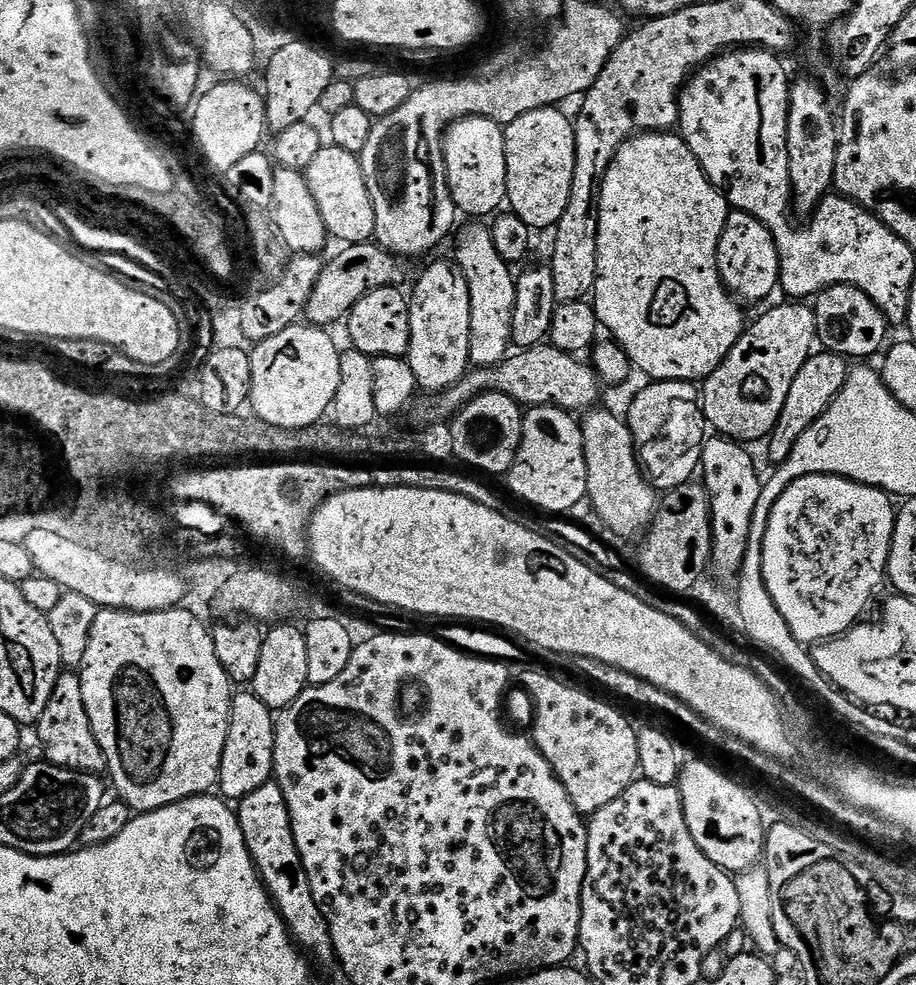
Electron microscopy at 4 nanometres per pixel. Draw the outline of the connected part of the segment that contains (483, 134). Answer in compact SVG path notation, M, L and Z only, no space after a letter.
M468 116L449 124L443 137L448 189L457 209L468 218L491 217L505 207L508 198L504 129L487 116Z

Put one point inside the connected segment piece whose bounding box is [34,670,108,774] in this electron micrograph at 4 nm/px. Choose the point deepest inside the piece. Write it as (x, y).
(64, 730)

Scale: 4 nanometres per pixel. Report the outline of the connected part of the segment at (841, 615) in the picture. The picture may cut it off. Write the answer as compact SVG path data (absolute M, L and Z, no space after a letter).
M808 475L796 479L782 492L767 519L763 538L763 582L767 592L786 618L797 641L812 646L839 637L852 629L864 612L861 604L878 579L887 575L896 506L887 492L856 483L843 476Z

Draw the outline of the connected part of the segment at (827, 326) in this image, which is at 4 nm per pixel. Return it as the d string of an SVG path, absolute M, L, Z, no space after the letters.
M835 284L822 289L814 297L814 311L816 339L823 351L833 352L852 362L864 362L867 361L864 360L867 356L872 356L880 347L885 347L884 339L890 331L889 322L882 310L878 310L870 294L862 294L858 286Z

